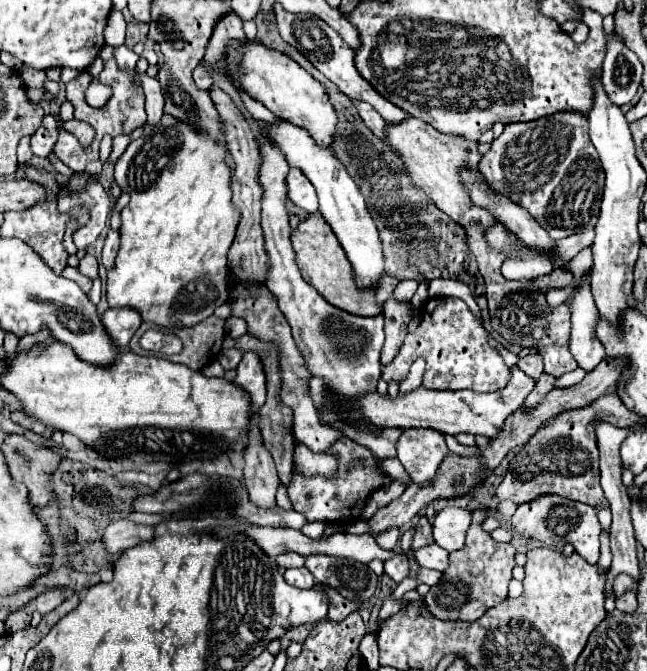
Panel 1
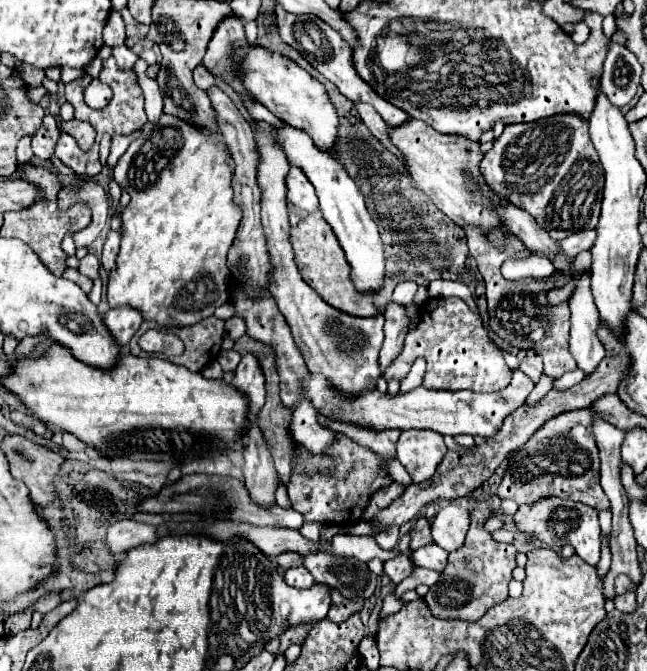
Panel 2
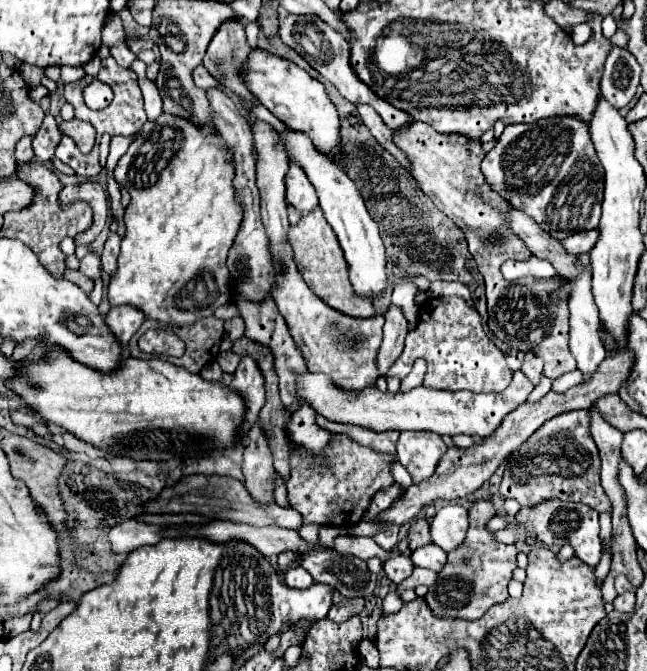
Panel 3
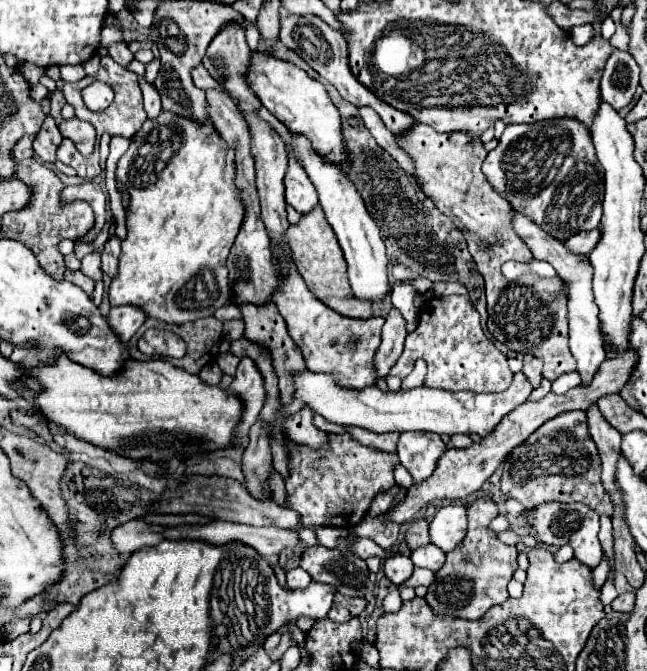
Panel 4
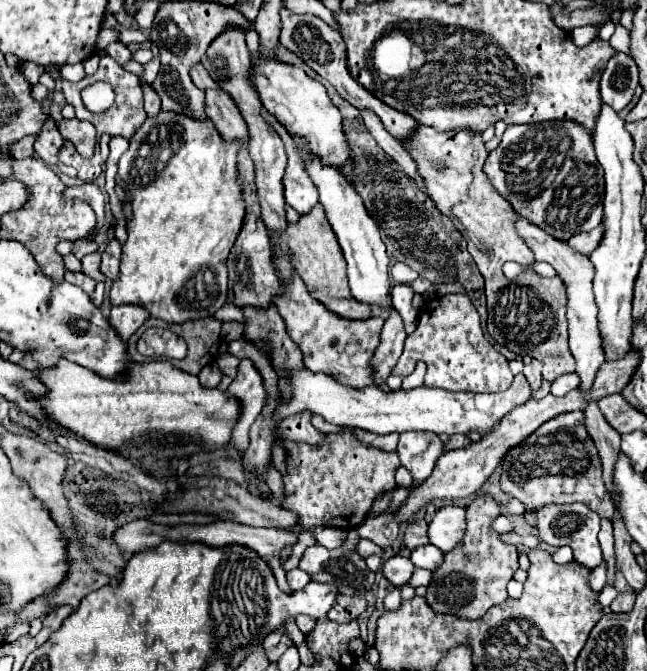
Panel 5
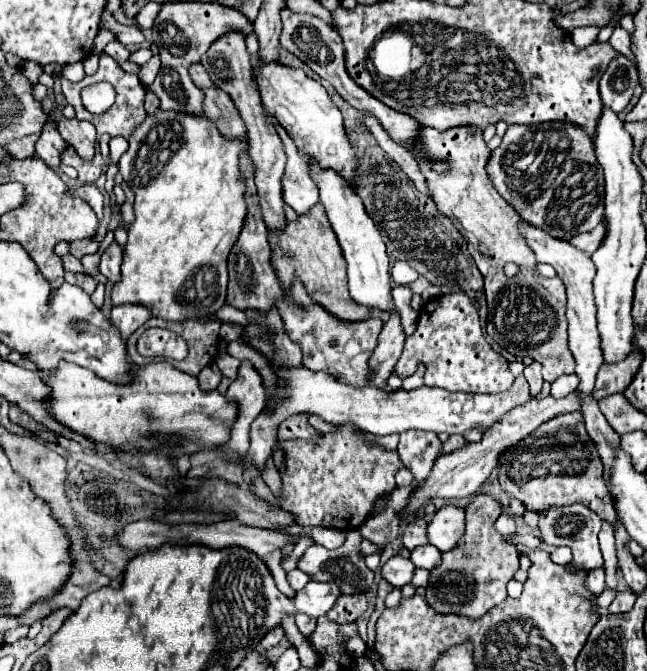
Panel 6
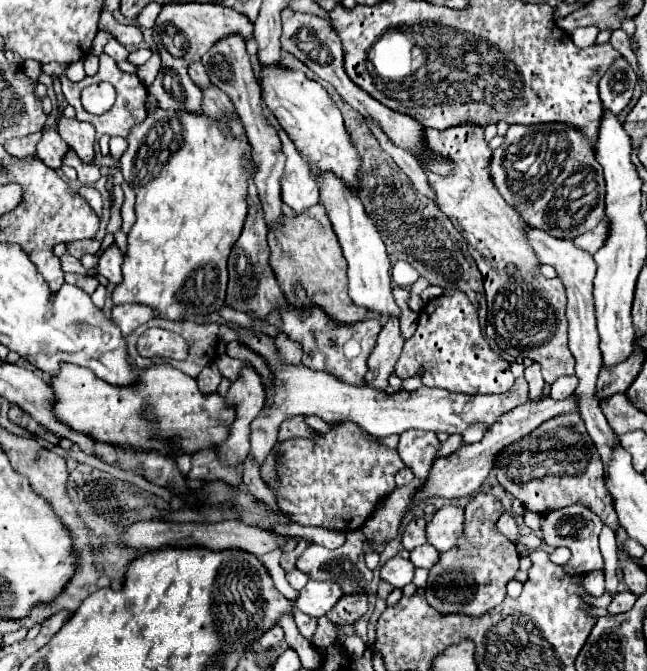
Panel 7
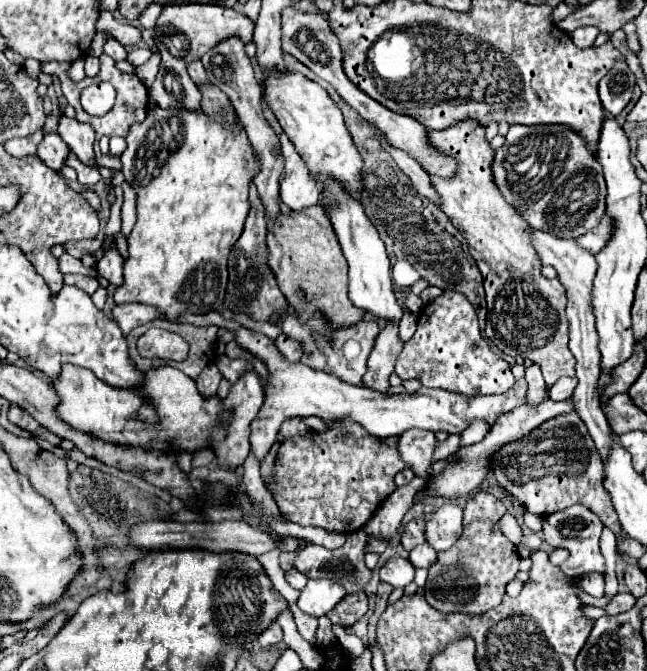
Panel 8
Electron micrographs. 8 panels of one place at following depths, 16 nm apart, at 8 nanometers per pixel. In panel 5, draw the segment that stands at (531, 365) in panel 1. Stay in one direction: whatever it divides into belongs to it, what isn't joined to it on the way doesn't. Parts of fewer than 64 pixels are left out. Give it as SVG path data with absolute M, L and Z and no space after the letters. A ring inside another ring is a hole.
M528 360L530 364L526 364L524 366L524 376L526 376L526 380L530 382L530 388L532 388L532 392L536 392L540 386L542 386L542 374L540 374L540 362L538 360Z

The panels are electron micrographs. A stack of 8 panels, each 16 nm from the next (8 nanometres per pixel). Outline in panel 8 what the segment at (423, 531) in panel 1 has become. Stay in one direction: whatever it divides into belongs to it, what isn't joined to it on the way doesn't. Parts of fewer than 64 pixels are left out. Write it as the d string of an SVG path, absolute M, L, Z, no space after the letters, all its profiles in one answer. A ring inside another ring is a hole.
M414 518L404 526L404 532L400 536L400 544L404 550L412 550L418 544L424 544L424 518Z

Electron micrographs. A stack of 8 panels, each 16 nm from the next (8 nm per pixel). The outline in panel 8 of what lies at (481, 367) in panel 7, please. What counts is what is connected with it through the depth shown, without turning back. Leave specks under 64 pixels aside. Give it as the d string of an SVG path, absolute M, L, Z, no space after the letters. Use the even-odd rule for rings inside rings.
M444 290L422 310L412 340L404 344L396 360L396 374L402 380L416 378L426 388L440 388L462 396L504 394L516 382L508 362L498 358L480 336L478 318L472 304L454 290Z

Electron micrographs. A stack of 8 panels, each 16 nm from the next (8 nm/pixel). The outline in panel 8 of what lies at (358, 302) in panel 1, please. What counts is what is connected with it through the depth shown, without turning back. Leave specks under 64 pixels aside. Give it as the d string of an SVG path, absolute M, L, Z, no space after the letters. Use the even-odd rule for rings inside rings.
M320 204L304 208L304 212L280 214L276 220L268 220L266 246L266 262L300 322L306 322L316 312L328 320L330 330L350 328L364 320L366 314L360 312L360 308L356 308L348 298L348 264L326 210Z

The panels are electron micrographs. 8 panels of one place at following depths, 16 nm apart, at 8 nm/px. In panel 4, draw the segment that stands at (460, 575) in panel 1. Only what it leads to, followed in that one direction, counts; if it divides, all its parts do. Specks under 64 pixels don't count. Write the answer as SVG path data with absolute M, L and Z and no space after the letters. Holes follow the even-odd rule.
M490 496L476 498L468 506L468 530L458 548L446 554L446 562L428 588L426 602L436 614L448 614L466 620L478 620L486 614L488 608L504 602L508 598L506 584L510 582L514 570L518 568L516 546L502 544L498 534L490 530L490 522L498 516L498 506Z

